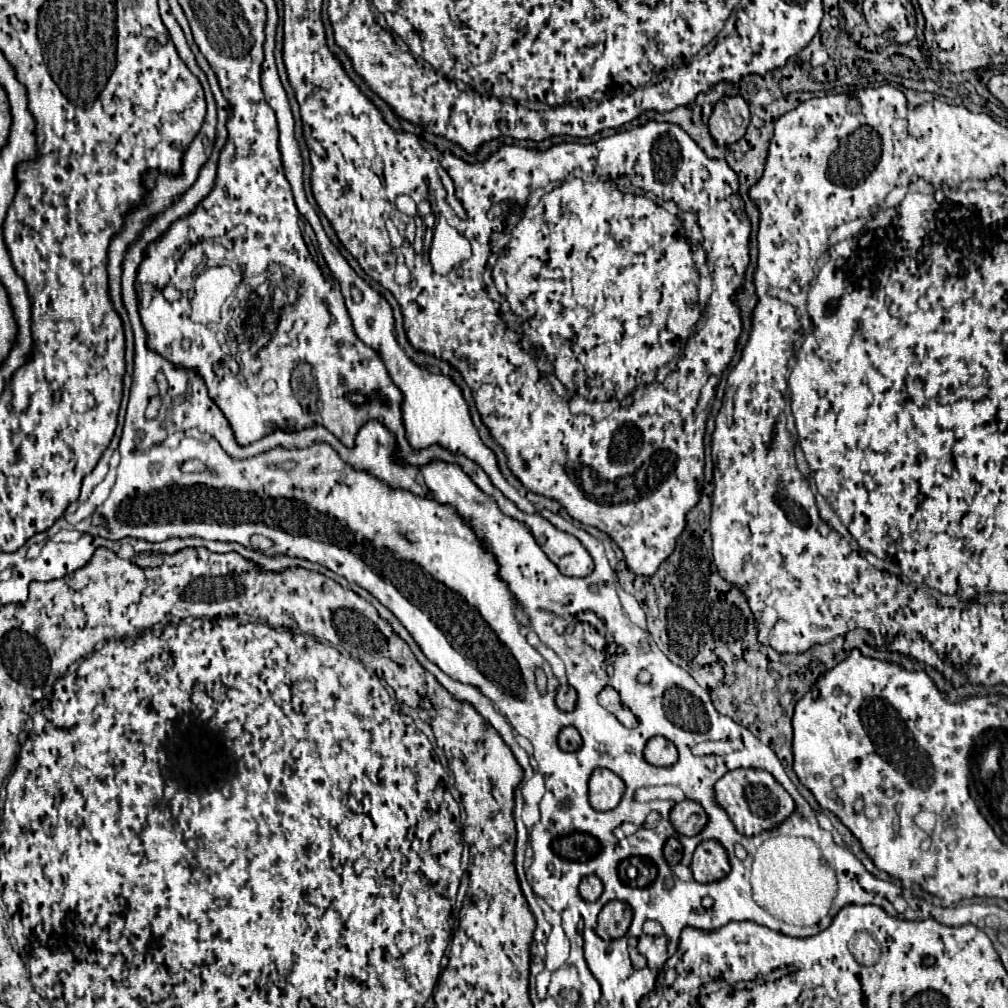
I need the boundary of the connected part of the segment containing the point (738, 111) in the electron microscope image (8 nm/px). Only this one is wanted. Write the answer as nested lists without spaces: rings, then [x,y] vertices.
[[[740,96],[724,98],[724,100],[716,102],[712,116],[708,120],[710,136],[720,146],[734,144],[744,136],[748,122],[750,122],[748,104]]]

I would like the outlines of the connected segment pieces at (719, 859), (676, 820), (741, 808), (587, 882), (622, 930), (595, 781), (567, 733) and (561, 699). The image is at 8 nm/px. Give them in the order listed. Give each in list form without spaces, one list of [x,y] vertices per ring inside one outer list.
[[[716,840],[702,842],[694,852],[694,860],[690,868],[692,868],[694,880],[700,884],[718,882],[726,878],[730,872],[730,862],[728,862],[724,846]]]
[[[684,800],[680,804],[674,804],[674,808],[670,812],[670,820],[678,834],[696,836],[704,830],[704,826],[708,822],[708,814],[704,812],[704,808],[700,804],[696,804],[692,800]]]
[[[738,768],[726,772],[716,782],[716,802],[728,812],[736,830],[744,836],[758,836],[762,830],[778,828],[796,808],[792,796],[774,780],[770,772],[754,768]]]
[[[586,876],[580,882],[580,896],[588,902],[594,902],[602,894],[602,882],[598,876]]]
[[[612,900],[608,902],[602,912],[598,914],[598,926],[596,934],[602,940],[614,940],[622,938],[628,932],[628,926],[632,922],[632,908],[626,902]]]
[[[596,768],[588,782],[590,788],[590,804],[594,810],[606,812],[620,804],[622,794],[626,790],[626,784],[620,776],[616,776],[612,770]]]
[[[574,726],[562,728],[558,734],[558,744],[564,752],[576,752],[582,748],[582,736]]]
[[[562,684],[556,694],[556,706],[564,712],[572,712],[576,708],[576,690],[570,684]]]

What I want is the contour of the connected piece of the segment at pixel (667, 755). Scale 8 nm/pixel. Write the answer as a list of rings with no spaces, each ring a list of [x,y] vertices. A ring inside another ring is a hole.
[[[654,736],[648,740],[648,744],[644,748],[644,758],[652,766],[672,766],[678,760],[678,750],[670,740],[666,740],[662,736]]]

